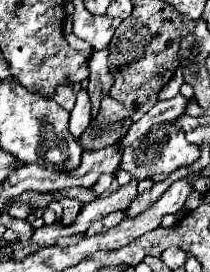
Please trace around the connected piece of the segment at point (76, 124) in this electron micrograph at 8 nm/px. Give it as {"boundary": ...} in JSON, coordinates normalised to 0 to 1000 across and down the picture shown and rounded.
{"boundary":[[[381,327],[371,335],[371,357],[362,357],[362,386],[352,401],[333,408],[333,489],[371,511],[390,496],[390,482],[410,474],[419,445],[429,445],[429,364],[419,364],[419,342],[410,327]]]}

